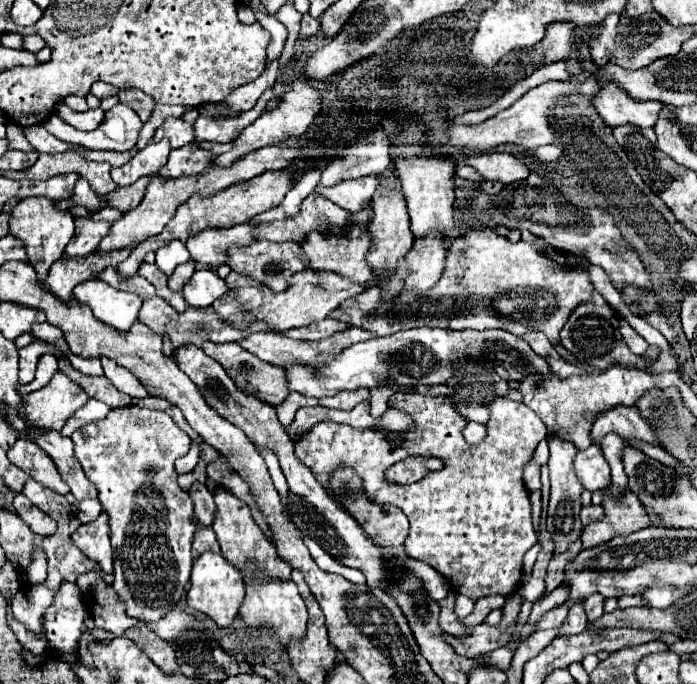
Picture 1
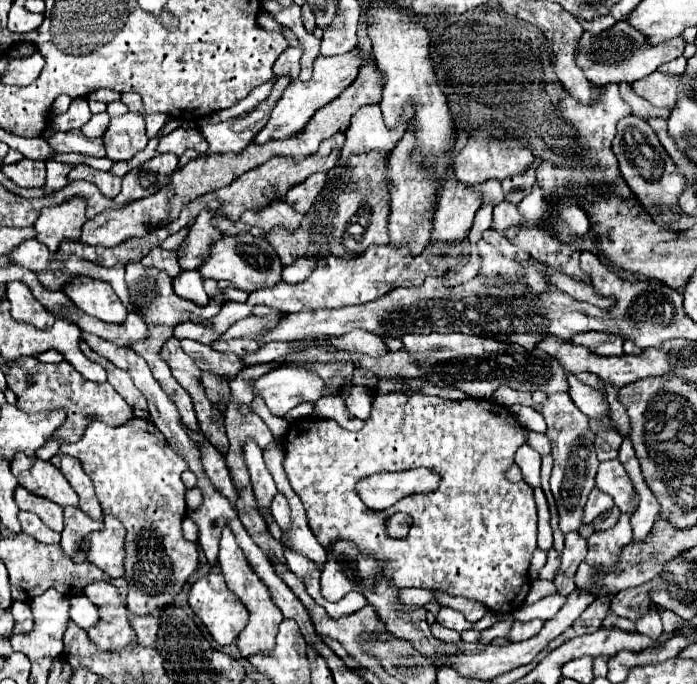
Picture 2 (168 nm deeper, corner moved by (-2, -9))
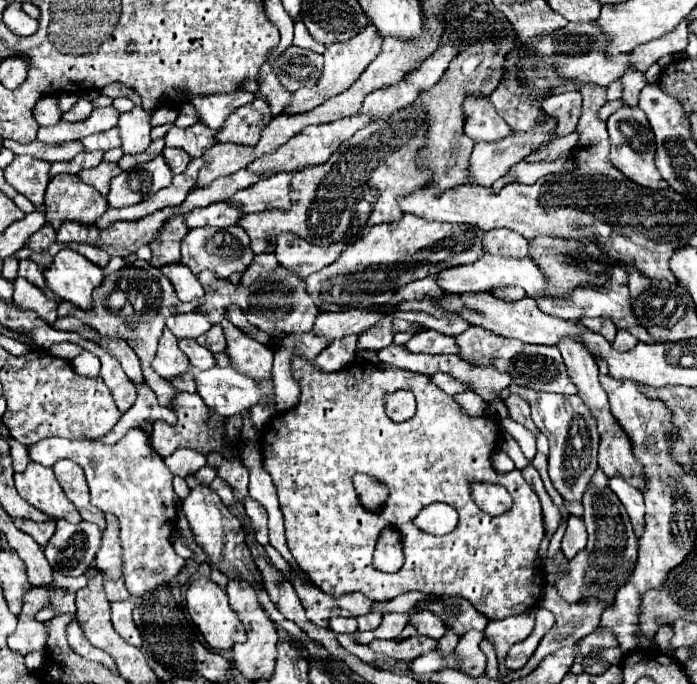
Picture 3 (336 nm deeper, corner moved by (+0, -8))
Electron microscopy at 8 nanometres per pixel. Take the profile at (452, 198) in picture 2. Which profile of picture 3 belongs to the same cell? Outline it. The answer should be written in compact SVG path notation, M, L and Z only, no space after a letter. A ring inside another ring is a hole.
M543 113L543 117L537 121L537 125L527 131L527 133L511 133L509 137L501 139L501 141L481 141L475 143L473 147L473 155L469 161L469 175L471 175L471 183L473 185L483 185L483 187L491 187L493 181L497 181L499 177L503 177L507 173L507 169L511 169L513 165L517 165L519 161L523 161L527 155L531 155L537 147L541 147L549 135L555 131L557 127L557 117Z

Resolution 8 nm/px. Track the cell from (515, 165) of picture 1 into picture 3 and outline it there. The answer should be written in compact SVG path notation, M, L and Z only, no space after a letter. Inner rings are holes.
M465 97L465 133L477 141L499 141L511 135L509 125L487 97Z

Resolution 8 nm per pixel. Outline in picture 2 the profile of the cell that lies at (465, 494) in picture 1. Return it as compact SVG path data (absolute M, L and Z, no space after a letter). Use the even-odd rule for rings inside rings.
M407 392L407 394L387 394L387 396L375 396L373 400L373 412L369 416L369 420L365 422L361 432L347 432L343 430L335 420L323 420L323 418L303 418L303 420L295 420L289 426L289 432L283 438L283 446L285 446L285 472L289 476L291 488L297 492L297 496L303 500L303 506L307 510L307 520L309 520L309 528L313 530L315 538L321 542L321 546L329 546L333 540L337 538L345 538L355 542L363 552L375 554L375 558L381 558L383 562L387 562L387 576L393 578L395 586L399 588L431 588L431 590L441 590L447 592L451 596L463 596L469 600L477 600L481 604L485 604L489 610L499 612L499 614L511 614L515 612L527 596L527 584L529 584L529 564L531 564L531 556L537 550L537 512L535 512L535 500L533 500L533 488L527 482L509 482L507 480L507 470L515 464L515 450L519 446L523 446L527 442L527 428L523 428L515 416L509 414L509 410L505 406L499 406L495 402L489 400L463 400L463 402L455 402L455 400L443 400L437 396L423 396L419 392ZM409 464L419 464L419 466L427 466L431 470L435 470L441 476L441 486L435 492L429 494L413 494L407 498L401 498L397 504L393 504L387 510L371 510L363 504L363 500L359 498L355 486L359 482L359 478L367 478L367 474L377 474L377 472L395 472L395 470L407 470ZM395 512L405 512L413 518L409 536L403 540L395 540L385 536L385 520L395 514Z

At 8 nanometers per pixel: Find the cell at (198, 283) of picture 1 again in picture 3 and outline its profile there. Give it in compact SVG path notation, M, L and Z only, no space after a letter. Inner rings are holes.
M183 263L163 265L161 273L165 273L165 277L169 277L169 281L175 287L175 293L181 301L193 301L193 299L203 297L203 287L187 265L183 265Z

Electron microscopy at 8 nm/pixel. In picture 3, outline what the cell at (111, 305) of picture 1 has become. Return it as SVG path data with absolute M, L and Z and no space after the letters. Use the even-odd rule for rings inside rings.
M63 249L53 257L53 265L43 269L43 279L57 297L87 311L91 309L91 293L103 281L103 273L83 255Z

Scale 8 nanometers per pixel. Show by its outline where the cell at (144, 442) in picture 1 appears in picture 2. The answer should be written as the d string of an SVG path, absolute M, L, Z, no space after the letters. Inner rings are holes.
M131 418L131 422L121 424L121 426L107 426L105 422L93 420L85 434L73 442L73 444L63 444L61 452L65 454L75 454L81 460L83 470L89 474L95 486L95 494L101 502L103 514L111 514L127 530L125 536L125 574L123 578L127 580L127 610L131 614L159 614L161 606L169 606L175 596L181 592L185 586L187 578L195 572L197 568L197 546L189 540L183 538L181 532L181 522L187 514L185 506L185 486L181 482L181 472L187 470L187 462L173 450L173 446L163 438L161 430L141 418Z

